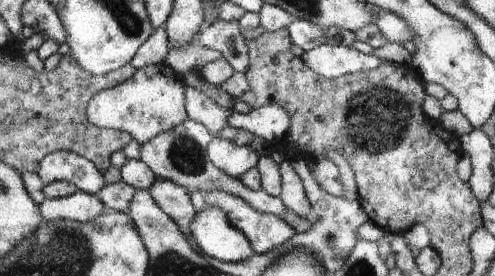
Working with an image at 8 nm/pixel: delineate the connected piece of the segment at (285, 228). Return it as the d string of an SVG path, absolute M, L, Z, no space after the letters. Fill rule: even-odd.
M187 191L187 194L192 207L196 211L205 210L206 207L218 208L227 217L230 224L239 230L239 232L243 233L243 236L245 236L247 242L249 242L255 255L270 251L275 247L284 246L284 242L297 233L296 230L291 228L281 217L261 214L254 208L251 208L245 201L239 199L238 196L233 196L231 193L223 191Z

